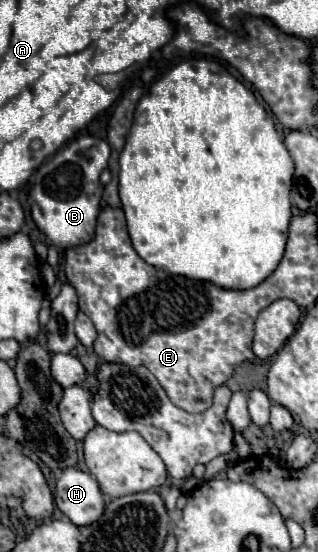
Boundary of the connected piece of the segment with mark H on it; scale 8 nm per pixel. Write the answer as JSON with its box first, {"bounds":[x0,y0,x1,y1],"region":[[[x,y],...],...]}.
{"bounds":[56,468,104,526],"region":[[[66,468],[56,482],[56,506],[76,526],[88,526],[104,514],[104,496],[94,476]]]}

